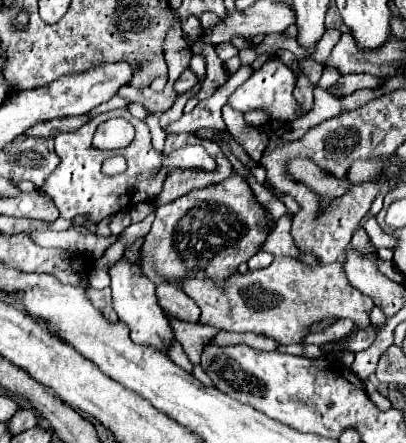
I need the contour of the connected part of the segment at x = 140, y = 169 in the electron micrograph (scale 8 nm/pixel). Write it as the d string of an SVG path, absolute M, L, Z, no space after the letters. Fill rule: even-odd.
M125 108L119 110L111 110L105 114L95 116L93 120L89 120L87 124L83 124L79 130L69 132L69 134L57 134L55 136L55 152L59 156L59 166L53 170L53 174L43 182L41 190L55 202L55 206L59 208L61 216L71 220L75 214L87 214L93 222L99 222L111 214L117 214L121 210L129 210L133 204L137 202L145 202L145 200L157 200L157 196L163 190L163 182L167 180L167 176L173 170L205 170L214 171L217 168L215 160L206 152L205 148L200 145L187 144L183 148L177 148L169 154L157 152L151 144L151 134L149 128L143 120L133 118ZM121 116L125 120L129 120L135 128L135 138L129 146L119 148L119 150L101 150L93 146L93 134L95 128L109 120ZM113 154L121 154L127 158L127 170L123 174L117 176L107 176L101 172L101 162Z

